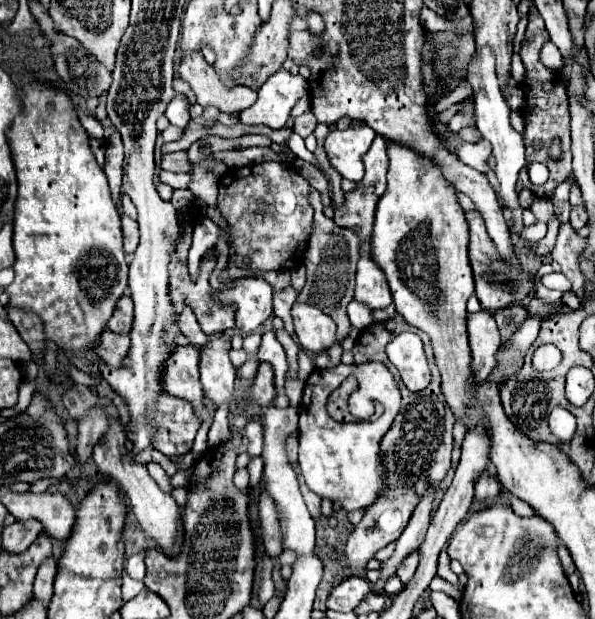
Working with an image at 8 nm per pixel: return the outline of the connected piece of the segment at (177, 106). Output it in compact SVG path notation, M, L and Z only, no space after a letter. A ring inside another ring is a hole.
M175 95L177 99L173 99L173 103L167 105L167 111L165 111L165 117L169 119L169 123L177 125L177 127L185 127L189 123L189 103L187 103L187 97L185 95Z

